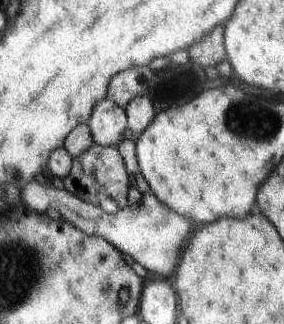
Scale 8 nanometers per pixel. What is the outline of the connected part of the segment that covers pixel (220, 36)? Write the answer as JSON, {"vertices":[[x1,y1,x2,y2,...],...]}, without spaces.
{"vertices":[[219,27,209,38,203,42,192,46,189,50,192,62,207,66,216,66,219,68,222,62,229,60,226,47,226,27]]}

